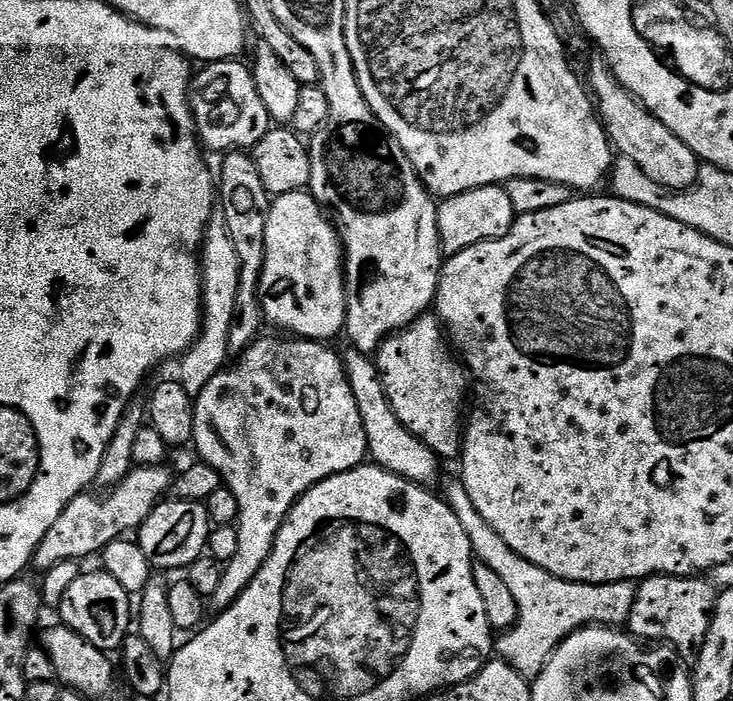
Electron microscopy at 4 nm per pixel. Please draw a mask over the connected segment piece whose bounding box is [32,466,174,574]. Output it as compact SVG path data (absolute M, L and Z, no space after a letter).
M150 466L149 468L133 467L131 472L122 478L122 482L111 485L110 490L105 496L88 496L92 494L81 494L75 496L72 501L64 507L62 514L58 514L58 522L46 530L46 538L36 547L36 553L32 556L32 564L40 574L49 572L58 562L84 562L87 556L99 553L110 542L121 539L125 534L132 534L139 529L140 525L146 522L146 518L156 509L156 505L169 495L170 489L174 484L173 473L167 472L167 467Z

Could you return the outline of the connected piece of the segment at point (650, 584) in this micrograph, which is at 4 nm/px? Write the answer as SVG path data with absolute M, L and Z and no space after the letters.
M649 576L635 585L636 596L632 600L632 609L626 628L637 641L659 642L673 648L685 662L694 662L700 656L706 642L706 634L712 625L712 612L716 609L717 589L707 579L695 576Z

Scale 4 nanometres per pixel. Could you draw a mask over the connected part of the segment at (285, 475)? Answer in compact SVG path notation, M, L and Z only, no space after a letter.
M258 338L244 353L239 355L238 363L235 364L234 362L216 374L206 384L202 393L195 397L194 400L193 447L200 454L199 459L203 463L209 464L211 468L220 472L223 487L229 488L234 494L234 498L238 498L238 510L240 511L240 519L236 524L236 529L238 530L238 554L234 554L234 558L223 565L222 582L218 582L218 590L214 590L214 594L210 598L211 607L213 604L216 610L226 609L233 604L248 589L250 582L258 574L258 570L262 570L266 558L272 553L278 530L283 526L285 518L288 517L290 510L296 505L296 501L301 500L318 482L343 472L349 472L351 468L359 468L361 464L365 463L368 456L368 443L366 442L366 430L362 426L362 414L358 414L358 402L354 402L354 390L350 390L350 382L344 369L341 353L339 351L335 352L332 346L318 340L306 340L303 338L284 338L288 340L264 339Z

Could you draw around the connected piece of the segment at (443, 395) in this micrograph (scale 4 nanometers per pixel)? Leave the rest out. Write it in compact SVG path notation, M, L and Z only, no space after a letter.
M432 314L419 316L400 332L393 332L376 349L374 359L388 395L388 405L394 414L398 414L398 422L426 442L437 456L459 457L462 452L462 413L466 408L464 391L467 388L469 391L470 376L465 365L454 355L439 319Z

